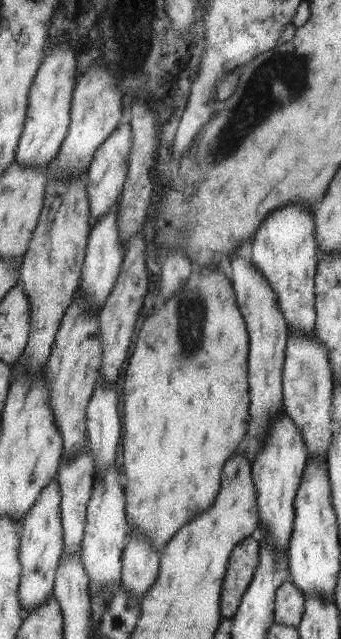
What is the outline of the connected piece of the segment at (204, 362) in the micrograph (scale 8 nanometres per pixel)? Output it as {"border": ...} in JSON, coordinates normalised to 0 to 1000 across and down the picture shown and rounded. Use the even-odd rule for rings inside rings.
{"border":[[[625,426],[625,429],[630,429],[630,432],[572,432],[572,435],[578,435],[578,438],[572,438],[572,451],[560,451],[560,448],[554,448],[554,441],[548,441],[548,448],[537,448],[531,460],[519,460],[513,466],[496,466],[496,469],[484,473],[484,479],[478,479],[478,482],[449,485],[437,495],[425,498],[425,504],[405,526],[396,548],[378,563],[378,570],[372,570],[367,595],[361,595],[361,613],[367,618],[361,620],[361,696],[355,698],[355,704],[361,704],[361,707],[355,707],[355,710],[361,710],[364,742],[372,745],[372,761],[364,762],[370,779],[367,801],[378,818],[384,820],[384,828],[402,826],[402,829],[413,829],[413,836],[437,842],[437,848],[443,848],[443,854],[449,854],[455,861],[478,861],[478,854],[484,854],[484,851],[513,839],[513,833],[519,833],[531,823],[543,823],[548,817],[560,817],[584,801],[601,801],[601,798],[630,786],[636,770],[642,770],[642,754],[648,754],[648,736],[654,736],[654,726],[660,726],[660,723],[689,710],[695,695],[713,689],[713,682],[718,682],[718,676],[724,676],[724,660],[730,660],[730,617],[724,617],[724,554],[730,554],[730,526],[724,526],[724,510],[718,510],[718,501],[713,501],[713,495],[707,495],[707,488],[701,488],[701,482],[695,482],[695,473],[701,471],[689,469],[689,460],[683,460],[677,444],[666,441],[666,435],[660,435],[660,432],[648,432],[648,429],[636,429],[636,426]]]}

